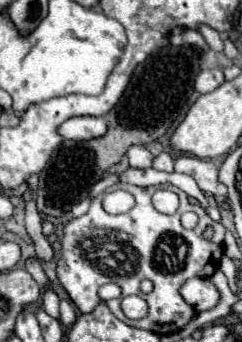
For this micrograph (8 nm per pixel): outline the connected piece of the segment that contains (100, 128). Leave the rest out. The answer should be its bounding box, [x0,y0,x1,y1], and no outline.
[57,116,107,140]

